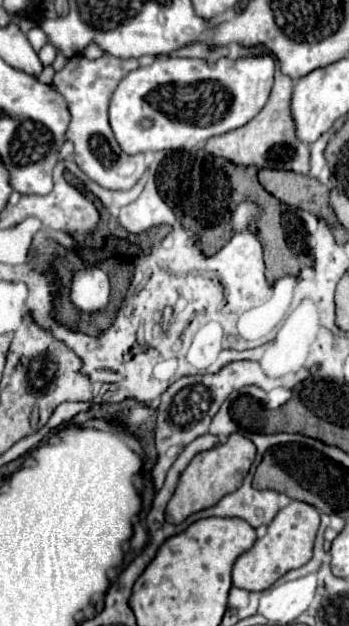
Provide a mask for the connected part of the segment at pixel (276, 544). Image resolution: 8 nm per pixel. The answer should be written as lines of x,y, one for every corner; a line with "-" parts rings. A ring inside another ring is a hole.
291,501
281,509
267,525
267,533
255,541
255,545
239,555
233,565
233,585
247,591
265,591
289,569
305,565
313,555
313,543
319,529
319,511
303,501

